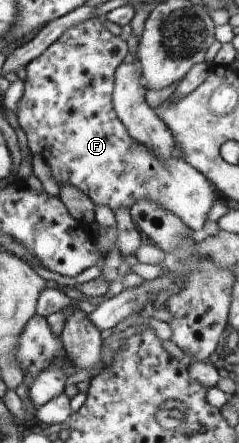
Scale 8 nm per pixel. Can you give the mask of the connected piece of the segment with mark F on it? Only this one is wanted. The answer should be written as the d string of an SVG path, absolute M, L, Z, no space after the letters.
M94 17L78 26L72 26L68 28L66 33L62 34L52 46L46 51L43 51L38 58L32 60L26 66L26 79L24 80L24 94L20 98L20 102L16 104L18 110L16 110L16 116L18 117L18 125L24 131L27 137L27 146L31 156L39 155L50 168L51 175L58 183L60 187L69 184L73 185L82 193L86 194L93 202L94 206L105 205L112 211L118 210L118 208L132 208L138 200L152 200L156 204L160 204L164 210L172 212L174 216L178 216L192 232L198 232L204 228L204 223L208 219L210 214L210 208L221 198L221 196L215 191L215 188L211 183L200 173L195 170L190 164L187 164L183 159L170 158L166 162L162 162L158 156L154 156L146 146L138 144L132 140L132 136L128 134L124 124L120 122L116 112L112 105L112 94L114 89L115 73L118 66L124 61L128 53L128 46L123 36L114 36L110 33L110 30L103 24L102 18Z

